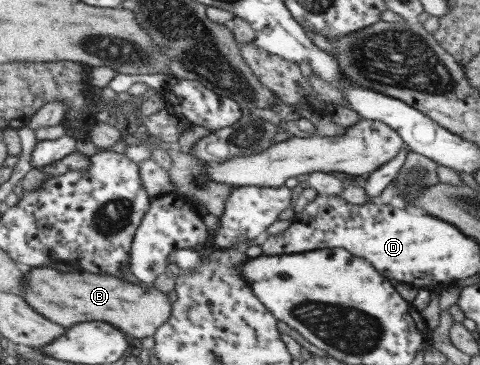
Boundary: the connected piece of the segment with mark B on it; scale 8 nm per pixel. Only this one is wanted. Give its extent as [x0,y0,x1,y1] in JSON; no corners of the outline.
[23,266,172,339]

